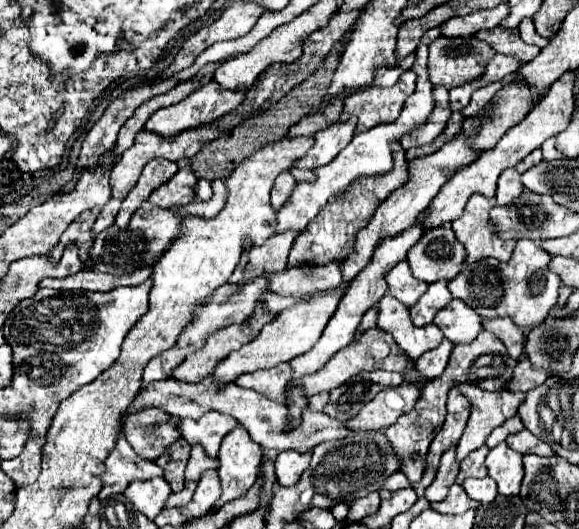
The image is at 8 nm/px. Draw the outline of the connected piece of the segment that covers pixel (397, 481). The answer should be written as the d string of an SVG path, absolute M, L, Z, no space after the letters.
M396 472L395 474L392 474L391 476L389 476L389 478L385 478L385 482L383 485L383 487L386 487L391 491L404 489L409 486L411 486L409 480L401 472Z

